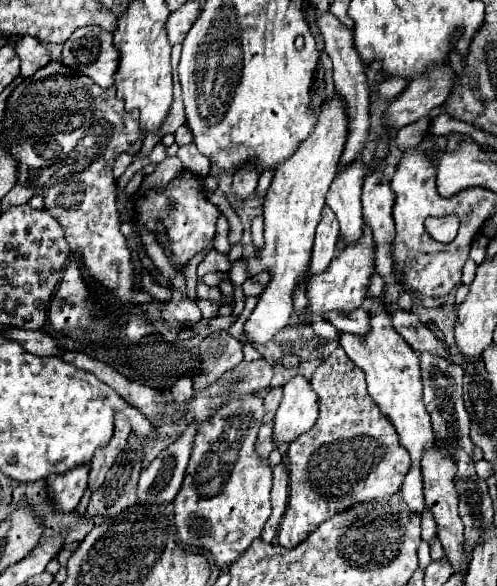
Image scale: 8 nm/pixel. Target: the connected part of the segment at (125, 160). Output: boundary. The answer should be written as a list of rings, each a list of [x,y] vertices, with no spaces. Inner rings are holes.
[[[126,152],[120,154],[120,156],[116,158],[116,162],[114,162],[114,176],[120,178],[130,164],[132,164],[132,154],[126,154]]]

